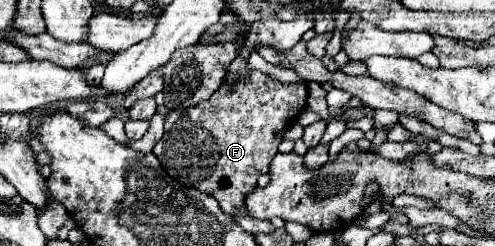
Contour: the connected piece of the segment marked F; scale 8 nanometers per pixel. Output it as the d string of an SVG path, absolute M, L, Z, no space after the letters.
M241 55L233 59L227 71L237 73L233 85L223 79L211 99L167 113L165 135L153 153L171 177L213 195L227 215L249 217L245 197L253 191L257 177L269 171L269 163L291 119L299 117L307 107L307 85L287 85L261 71L253 71Z

